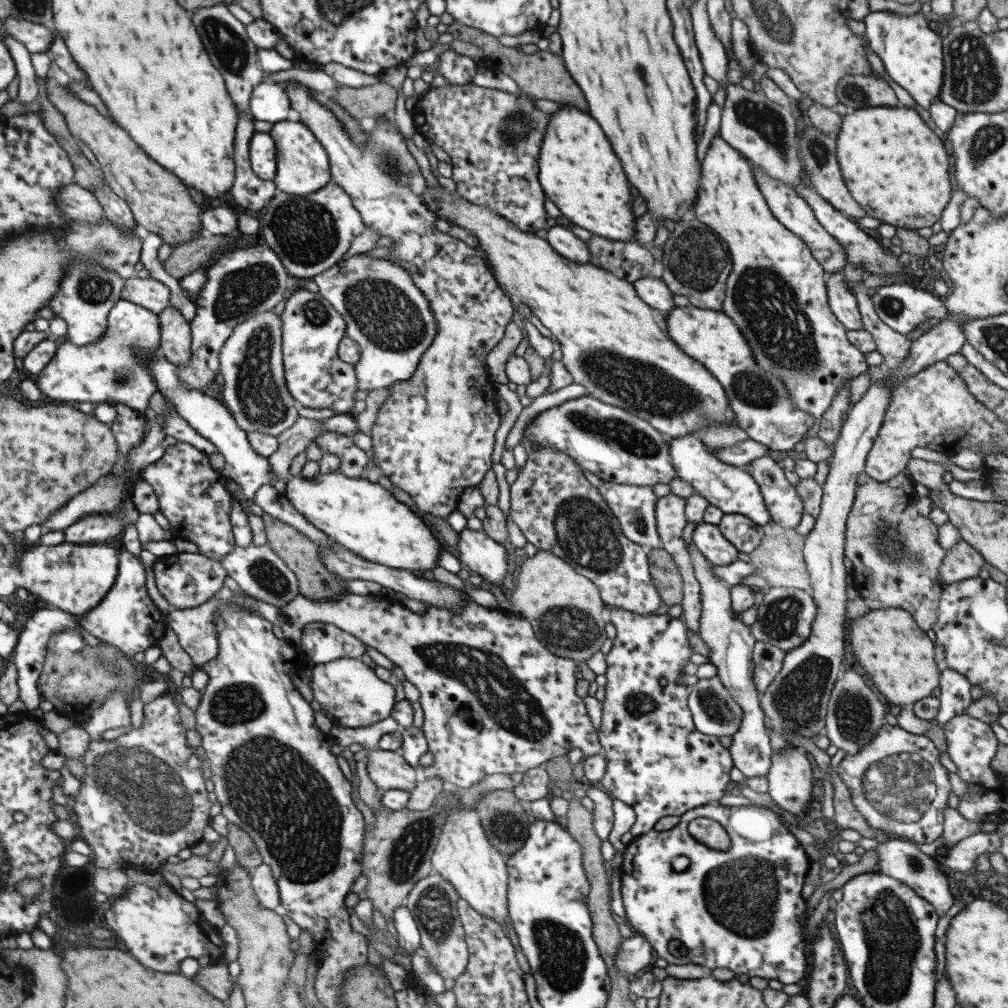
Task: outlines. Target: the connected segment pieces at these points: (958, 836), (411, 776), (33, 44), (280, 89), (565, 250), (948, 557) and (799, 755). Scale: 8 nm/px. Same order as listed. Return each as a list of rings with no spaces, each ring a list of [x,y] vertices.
[[[945,807],[943,809],[942,837],[943,846],[939,848],[939,854],[943,855],[949,849],[948,844],[955,844],[978,832],[989,833],[997,831],[997,825],[991,822],[969,822],[965,820],[957,809]]]
[[[377,748],[369,751],[366,757],[366,772],[379,792],[391,789],[410,792],[415,786],[417,769],[409,766],[400,752]]]
[[[9,17],[1,20],[4,30],[17,42],[20,42],[29,52],[46,52],[52,36],[55,35],[49,25],[29,22],[23,19]]]
[[[262,80],[254,86],[249,96],[248,110],[255,121],[268,122],[270,125],[283,121],[290,110],[284,85]]]
[[[555,225],[547,228],[545,241],[549,247],[563,258],[576,263],[587,263],[589,250],[584,242],[574,236],[569,228]]]
[[[961,542],[946,550],[938,568],[939,579],[945,585],[978,577],[978,570],[987,567],[976,550]]]
[[[794,746],[770,753],[767,794],[775,805],[794,814],[807,814],[811,802],[811,768],[803,750]]]

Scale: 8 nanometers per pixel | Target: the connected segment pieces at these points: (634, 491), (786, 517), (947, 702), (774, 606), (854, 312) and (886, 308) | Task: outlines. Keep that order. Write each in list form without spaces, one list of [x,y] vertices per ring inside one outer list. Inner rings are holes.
[[[602,481],[595,490],[598,499],[606,502],[608,510],[614,514],[620,532],[627,540],[638,544],[644,549],[660,548],[660,540],[656,531],[654,506],[656,497],[650,486],[633,486],[632,484],[615,484]]]
[[[769,455],[750,462],[751,478],[757,483],[770,520],[783,528],[795,528],[801,518],[802,502],[785,479],[781,464]]]
[[[945,667],[939,671],[939,699],[940,705],[935,723],[943,725],[947,720],[963,714],[972,703],[969,695],[970,682],[955,670]]]
[[[785,586],[770,587],[763,592],[761,604],[756,608],[757,618],[749,626],[750,635],[755,641],[779,648],[784,654],[802,646],[810,637],[811,623],[815,618],[815,604],[805,592]]]
[[[837,271],[825,275],[826,295],[833,316],[846,330],[861,329],[862,324],[856,298],[854,293],[848,289],[843,272]]]
[[[895,282],[889,285],[878,286],[871,297],[876,315],[891,330],[905,335],[911,332],[917,324],[921,324],[926,318],[946,319],[948,312],[942,303],[942,298],[932,295],[921,289],[915,289],[911,284]]]

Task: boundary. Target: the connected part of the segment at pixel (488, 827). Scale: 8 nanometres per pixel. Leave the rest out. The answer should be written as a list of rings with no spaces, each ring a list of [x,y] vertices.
[[[497,789],[483,793],[474,810],[487,840],[503,856],[511,856],[527,838],[527,809],[512,791]]]

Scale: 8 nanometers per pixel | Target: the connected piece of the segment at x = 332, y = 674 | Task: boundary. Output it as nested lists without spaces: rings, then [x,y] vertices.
[[[341,658],[327,663],[315,663],[308,681],[315,700],[331,721],[345,728],[364,728],[389,717],[395,703],[395,690],[380,679],[361,660]]]

